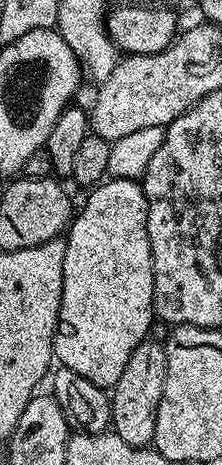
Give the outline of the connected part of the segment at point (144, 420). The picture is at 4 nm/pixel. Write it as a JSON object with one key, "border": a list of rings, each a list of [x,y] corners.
{"border":[[[146,339],[135,347],[123,376],[110,394],[110,424],[112,432],[129,445],[150,446],[155,433],[155,417],[162,399],[163,382],[166,381],[166,351],[158,340]]]}

